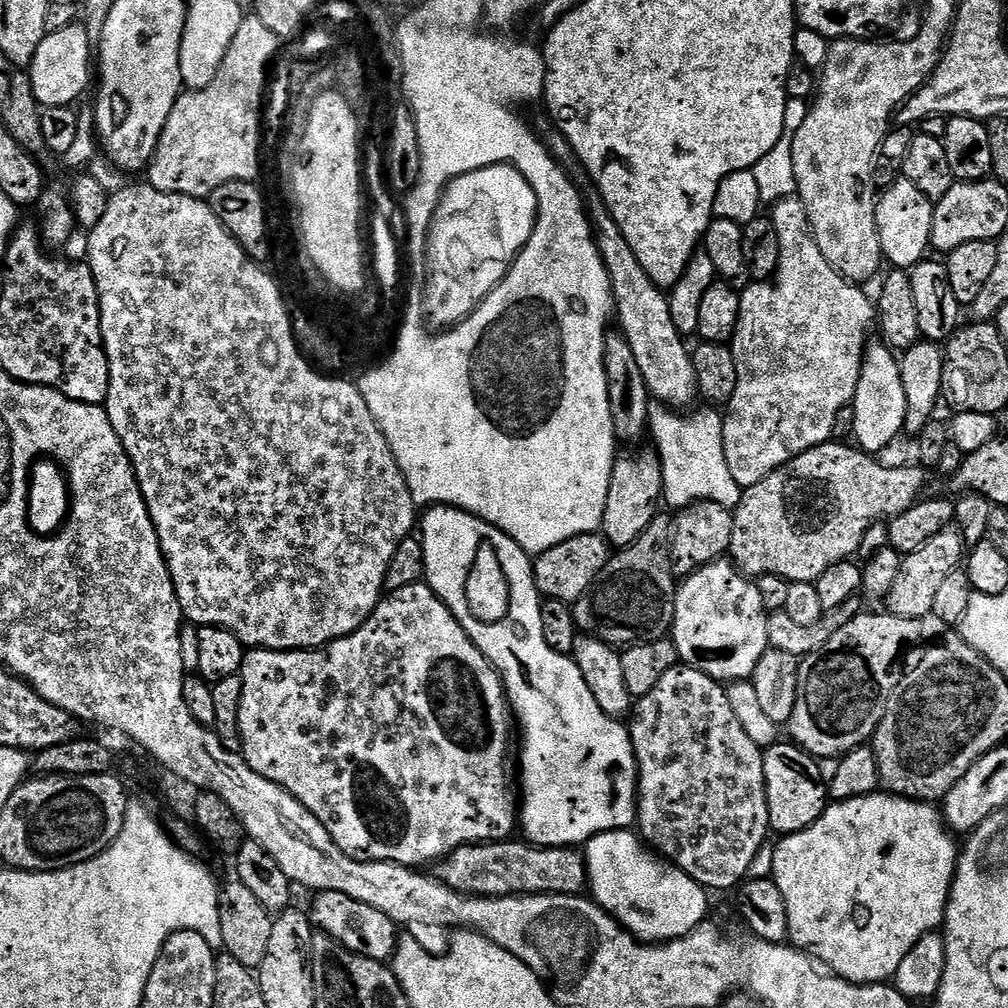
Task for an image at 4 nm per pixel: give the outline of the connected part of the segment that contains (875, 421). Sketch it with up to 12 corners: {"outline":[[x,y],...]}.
{"outline":[[869,343],[858,378],[854,440],[880,454],[904,432],[897,353]]}

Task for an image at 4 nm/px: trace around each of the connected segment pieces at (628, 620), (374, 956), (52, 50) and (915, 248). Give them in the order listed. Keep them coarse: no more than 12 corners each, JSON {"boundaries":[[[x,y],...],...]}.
{"boundaries":[[[658,514],[574,605],[617,650],[671,633],[673,521]],[[317,892],[310,919],[346,950],[391,961],[398,926],[343,892]],[[80,22],[44,35],[30,65],[41,109],[88,88],[94,41]],[[897,178],[876,201],[880,255],[911,270],[929,255],[933,201]]]}

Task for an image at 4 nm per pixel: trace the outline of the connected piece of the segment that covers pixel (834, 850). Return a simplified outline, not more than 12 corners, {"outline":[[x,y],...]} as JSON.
{"outline":[[829,803],[772,852],[791,943],[882,984],[944,923],[939,807]]}

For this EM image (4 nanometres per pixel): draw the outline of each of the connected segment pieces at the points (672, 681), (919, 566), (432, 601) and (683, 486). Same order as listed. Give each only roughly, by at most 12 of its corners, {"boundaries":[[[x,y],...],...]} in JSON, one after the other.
{"boundaries":[[[666,670],[630,713],[645,845],[735,889],[770,836],[725,685]],[[955,527],[901,559],[888,615],[931,617],[941,583],[965,560]],[[427,582],[240,668],[349,861],[517,831],[504,683]],[[649,403],[662,500],[734,510],[719,411]]]}

